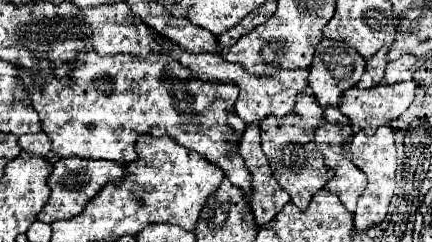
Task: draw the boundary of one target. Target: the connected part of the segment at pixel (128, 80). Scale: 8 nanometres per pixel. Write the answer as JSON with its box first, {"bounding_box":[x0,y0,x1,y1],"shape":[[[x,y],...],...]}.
{"bounding_box":[19,52,253,202],"shape":[[[89,52],[83,56],[85,62],[75,62],[75,70],[67,82],[53,76],[53,64],[47,60],[39,62],[39,74],[19,68],[21,80],[31,84],[29,96],[33,108],[41,118],[43,132],[53,142],[51,150],[55,154],[61,158],[79,156],[127,164],[137,160],[135,142],[141,134],[165,134],[181,146],[199,152],[211,164],[217,164],[249,202],[253,184],[239,152],[241,134],[227,122],[227,114],[233,112],[239,94],[235,82],[203,82],[189,68],[165,58],[165,54],[151,54],[145,60],[131,54],[99,56],[97,52]]]}

